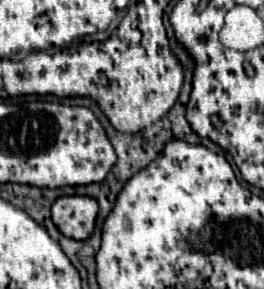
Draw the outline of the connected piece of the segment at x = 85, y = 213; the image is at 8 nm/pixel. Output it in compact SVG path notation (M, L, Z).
M64 196L52 206L54 226L72 240L86 240L96 222L98 204L88 196Z

